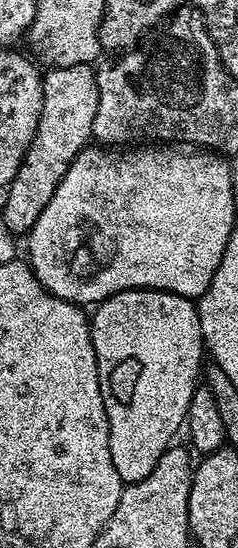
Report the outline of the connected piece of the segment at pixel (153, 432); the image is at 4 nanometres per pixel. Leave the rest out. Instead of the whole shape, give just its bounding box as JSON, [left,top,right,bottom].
[90,290,206,484]

